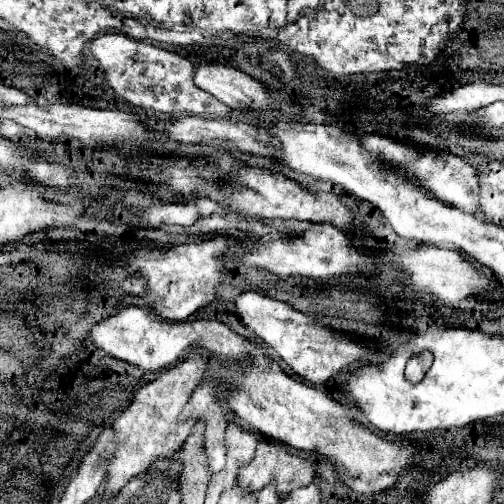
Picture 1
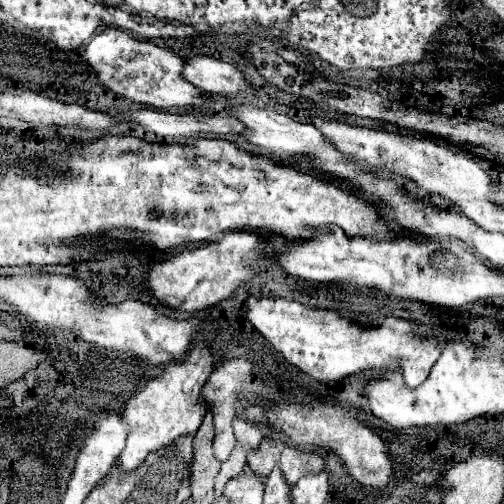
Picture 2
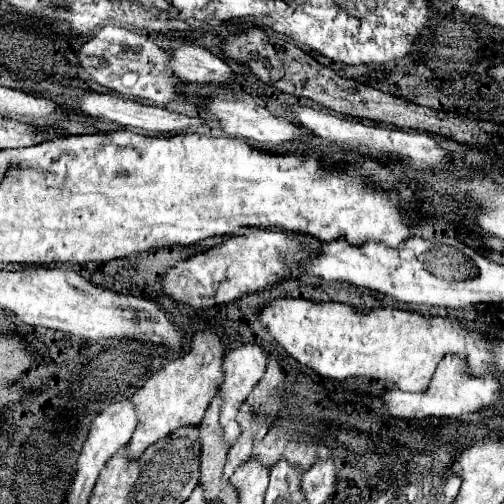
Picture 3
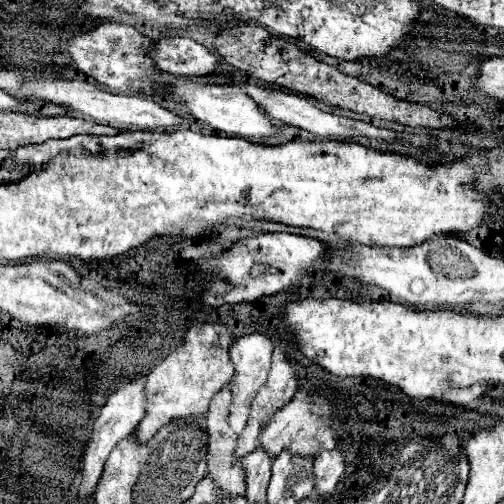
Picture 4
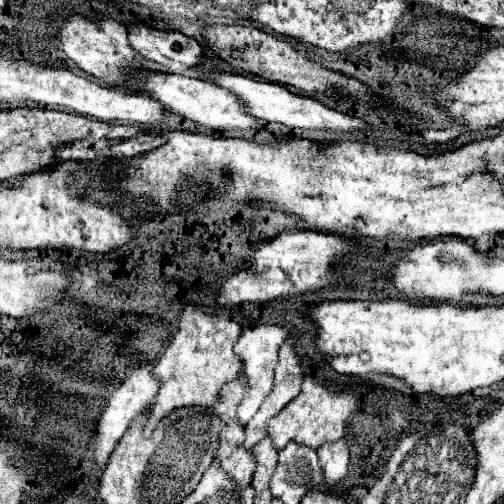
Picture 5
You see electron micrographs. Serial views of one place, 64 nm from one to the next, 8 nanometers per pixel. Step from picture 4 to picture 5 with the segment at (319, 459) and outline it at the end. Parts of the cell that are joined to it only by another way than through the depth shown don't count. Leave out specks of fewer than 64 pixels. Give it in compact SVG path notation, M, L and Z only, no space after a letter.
M340 438L336 442L326 442L316 452L318 452L320 464L324 470L324 484L326 486L332 486L346 476L348 464L350 464L350 450L348 450L346 438Z

